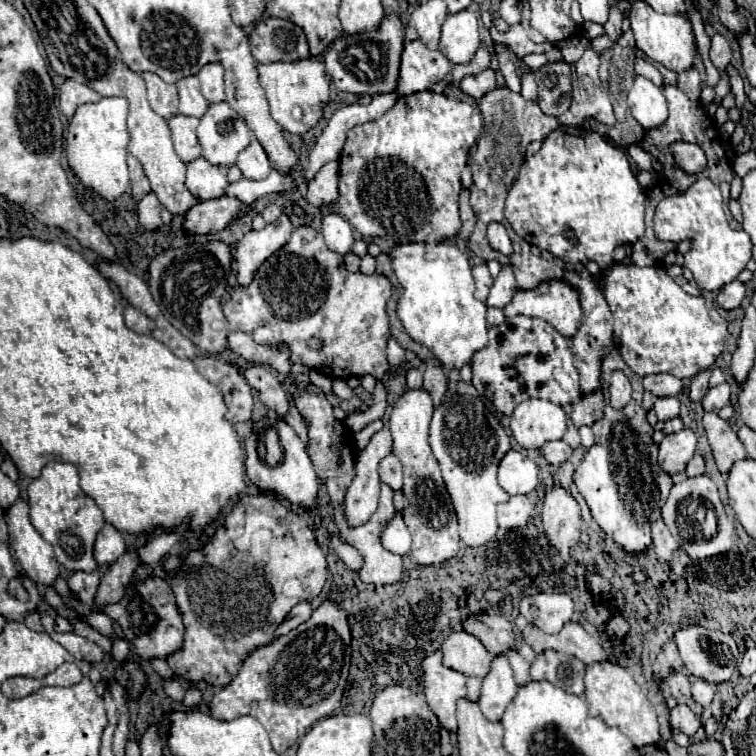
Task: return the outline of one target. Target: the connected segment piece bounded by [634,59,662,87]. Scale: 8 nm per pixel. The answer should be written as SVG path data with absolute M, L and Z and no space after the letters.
M636 59L634 61L634 71L638 73L638 75L642 75L642 77L646 77L646 79L650 79L654 85L662 85L662 75L660 75L660 71L650 63L650 61L644 61L644 59Z

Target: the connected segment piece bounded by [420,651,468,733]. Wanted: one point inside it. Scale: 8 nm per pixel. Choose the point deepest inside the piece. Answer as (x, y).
(443, 686)

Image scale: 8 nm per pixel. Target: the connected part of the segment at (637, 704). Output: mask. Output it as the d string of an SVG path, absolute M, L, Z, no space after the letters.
M616 661L594 663L586 667L586 701L590 705L590 715L604 719L606 725L618 727L624 735L630 737L636 749L646 745L658 745L660 741L660 723L656 719L654 705L650 703L646 691L632 679L632 675L618 665Z

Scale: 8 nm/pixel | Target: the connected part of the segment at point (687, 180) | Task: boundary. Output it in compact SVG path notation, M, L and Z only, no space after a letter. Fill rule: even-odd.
M664 87L664 97L668 99L668 113L670 117L660 125L656 127L654 131L648 131L644 141L642 141L642 147L646 147L662 165L664 165L664 177L668 179L670 185L674 185L678 191L686 191L700 175L712 179L714 183L720 185L722 189L722 195L724 195L724 201L728 205L730 201L730 181L732 181L732 167L730 163L726 163L726 151L722 147L722 141L720 141L720 135L718 131L714 129L714 121L710 121L708 115L704 115L704 109L698 105L698 103L692 103L682 91L678 91L678 87ZM674 141L686 141L686 143L696 143L704 149L706 157L708 157L708 167L704 173L698 173L698 175L688 175L684 173L682 169L678 169L674 163L672 163L672 153L668 149L670 143Z

